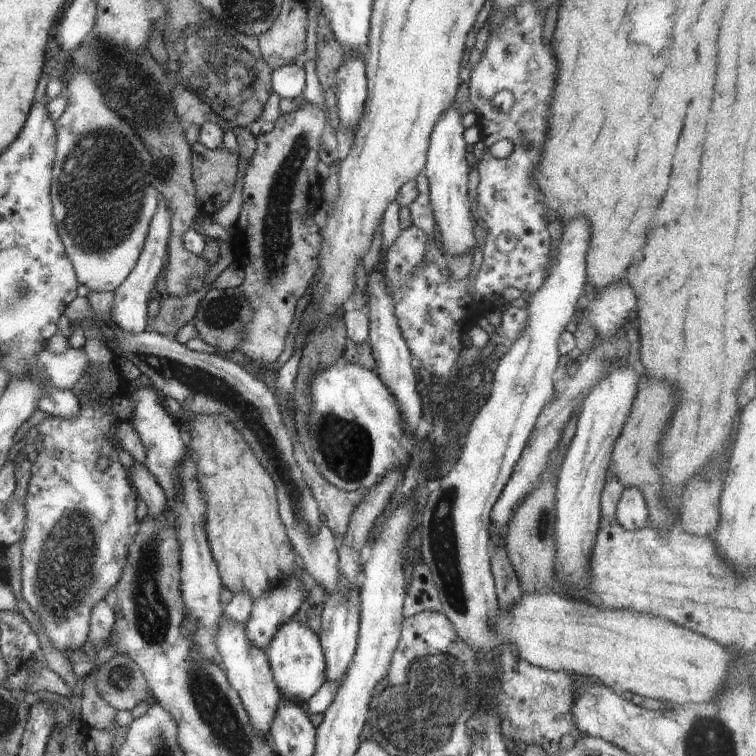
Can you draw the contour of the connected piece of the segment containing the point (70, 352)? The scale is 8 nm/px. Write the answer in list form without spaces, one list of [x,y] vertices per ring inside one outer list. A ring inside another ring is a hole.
[[[46,347],[37,357],[37,367],[46,369],[49,381],[60,390],[71,390],[78,382],[79,376],[82,376],[83,370],[86,370],[88,365],[90,365],[90,361],[83,349],[75,349],[72,347],[60,355],[53,354]]]

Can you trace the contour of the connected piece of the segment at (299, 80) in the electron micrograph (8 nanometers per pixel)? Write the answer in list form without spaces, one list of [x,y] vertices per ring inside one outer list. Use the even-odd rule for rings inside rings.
[[[300,63],[282,65],[271,74],[273,92],[284,98],[300,98],[305,89],[305,70]]]

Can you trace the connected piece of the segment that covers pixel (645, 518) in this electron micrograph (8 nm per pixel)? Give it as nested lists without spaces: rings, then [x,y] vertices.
[[[637,488],[623,489],[615,512],[617,524],[628,531],[651,526],[647,504]]]

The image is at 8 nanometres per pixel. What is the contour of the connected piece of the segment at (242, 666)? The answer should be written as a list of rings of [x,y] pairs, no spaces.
[[[224,616],[217,632],[217,647],[226,678],[238,693],[251,724],[259,735],[267,737],[284,698],[276,686],[266,653],[248,640],[244,625],[237,625]]]

